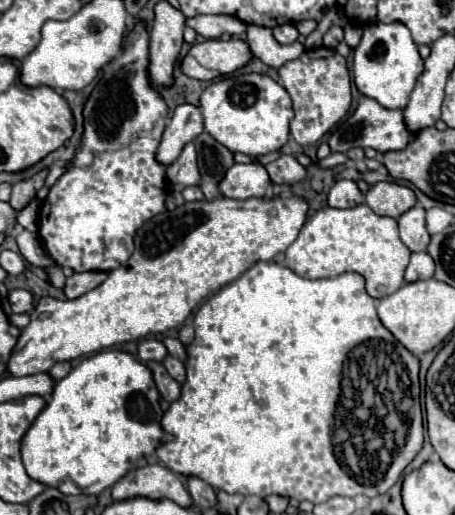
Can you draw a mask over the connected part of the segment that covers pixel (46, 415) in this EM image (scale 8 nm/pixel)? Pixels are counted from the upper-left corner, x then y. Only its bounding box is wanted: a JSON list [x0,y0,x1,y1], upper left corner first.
[21,351,163,495]

